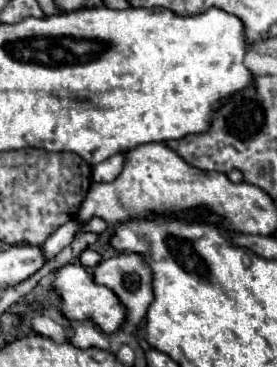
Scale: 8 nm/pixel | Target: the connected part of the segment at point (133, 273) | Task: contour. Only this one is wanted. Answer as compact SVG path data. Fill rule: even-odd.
M118 254L114 258L102 260L94 268L92 278L94 278L96 284L102 284L102 286L110 288L118 296L118 300L126 308L126 324L136 328L142 322L142 318L146 316L146 310L148 310L150 302L154 300L154 294L152 294L152 272L148 270L148 264L144 262L144 258L140 258L138 254Z

